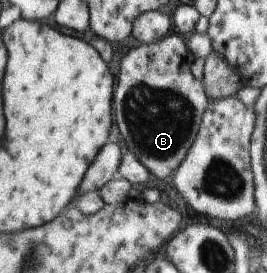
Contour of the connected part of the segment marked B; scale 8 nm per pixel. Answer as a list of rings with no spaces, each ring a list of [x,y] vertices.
[[[170,33],[163,39],[156,40],[153,43],[142,43],[138,47],[130,49],[121,59],[120,74],[118,74],[118,98],[114,98],[114,116],[116,116],[116,124],[118,124],[118,130],[120,130],[121,138],[126,143],[126,146],[144,163],[146,168],[160,180],[168,178],[177,172],[178,167],[185,161],[189,150],[192,148],[198,133],[201,132],[201,126],[203,123],[203,116],[206,110],[209,109],[208,96],[204,92],[204,84],[202,79],[197,80],[192,74],[192,68],[190,64],[194,62],[196,58],[193,51],[189,49],[188,37],[183,36],[181,33]]]

